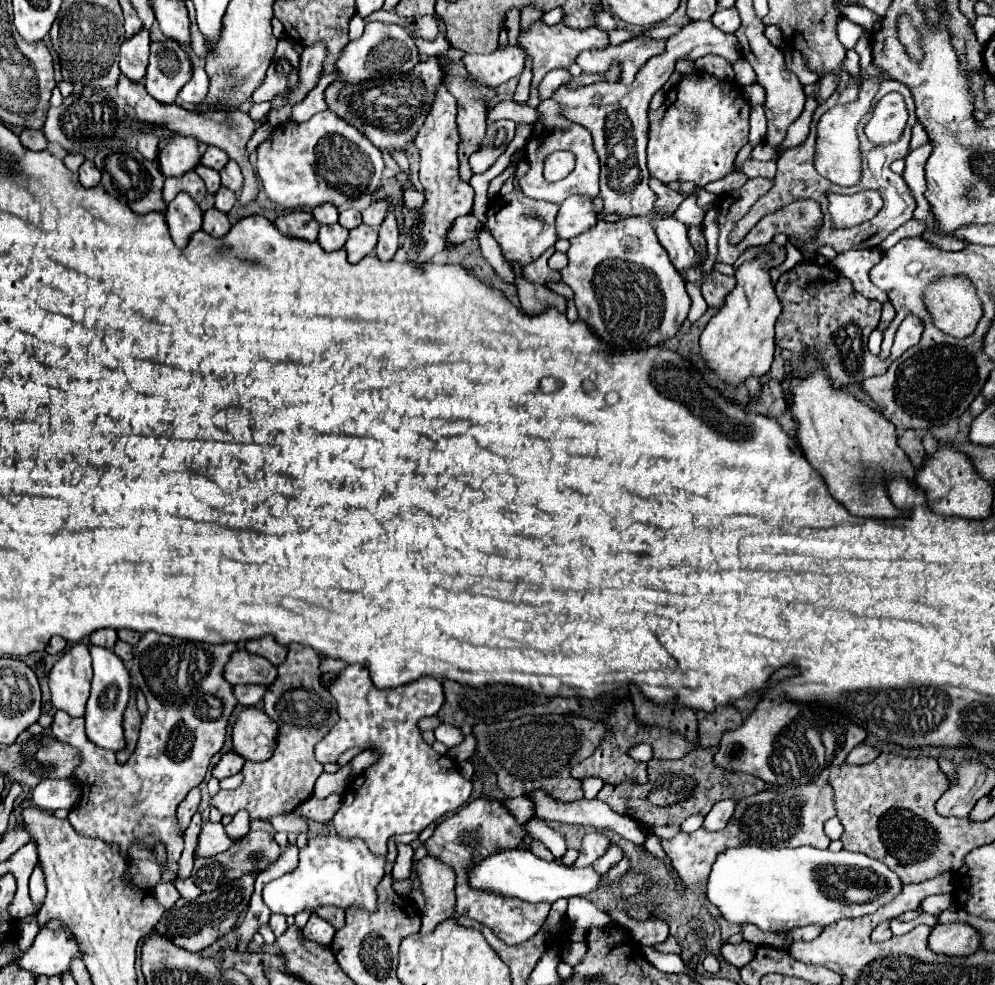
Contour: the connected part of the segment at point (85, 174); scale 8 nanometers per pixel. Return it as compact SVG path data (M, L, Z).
M86 160L86 162L80 166L78 174L80 174L80 184L82 184L84 188L92 188L92 186L98 186L98 184L100 184L100 172L98 172L98 168L94 166L94 162L90 162L90 160Z

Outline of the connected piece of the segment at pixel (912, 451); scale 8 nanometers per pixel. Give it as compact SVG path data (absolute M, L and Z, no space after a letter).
M904 430L902 432L902 436L898 438L898 446L906 452L906 456L910 458L910 462L912 462L912 466L914 468L920 468L922 466L922 462L924 462L924 446L922 446L922 440L920 440L920 436L916 436L916 432L914 430Z

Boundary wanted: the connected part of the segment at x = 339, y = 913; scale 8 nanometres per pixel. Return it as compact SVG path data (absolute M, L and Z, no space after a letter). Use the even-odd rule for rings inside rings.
M320 908L318 910L318 914L324 918L324 920L328 920L334 928L342 928L342 924L344 924L344 910L342 908Z

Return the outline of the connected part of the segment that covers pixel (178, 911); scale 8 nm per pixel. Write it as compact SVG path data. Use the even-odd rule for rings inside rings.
M252 874L242 876L240 880L234 880L232 884L226 884L214 892L204 892L196 900L180 898L168 912L164 912L162 920L156 924L154 930L160 932L162 936L170 938L176 946L180 946L188 952L200 952L200 950L208 948L220 936L228 934L236 926L240 912L244 912L250 902L250 896L254 890L254 878L256 876L252 876Z

